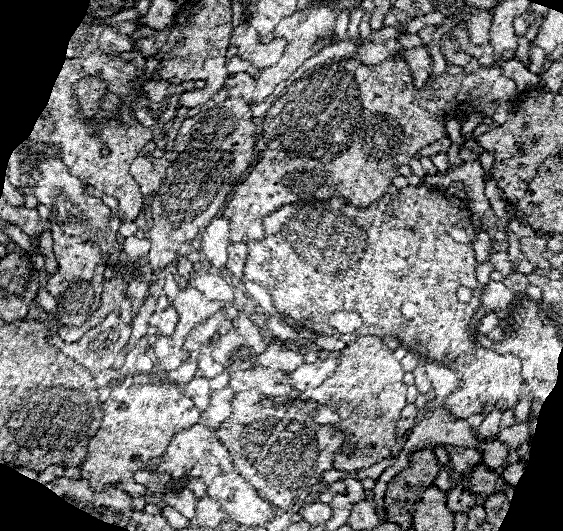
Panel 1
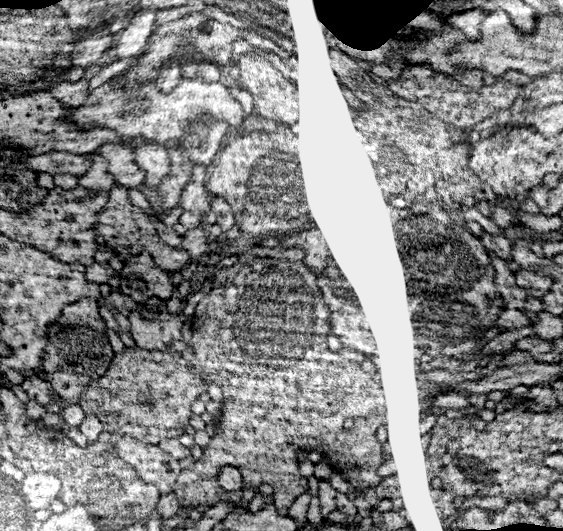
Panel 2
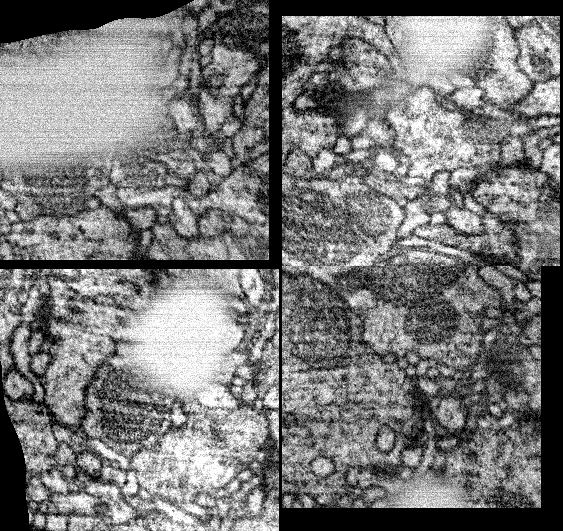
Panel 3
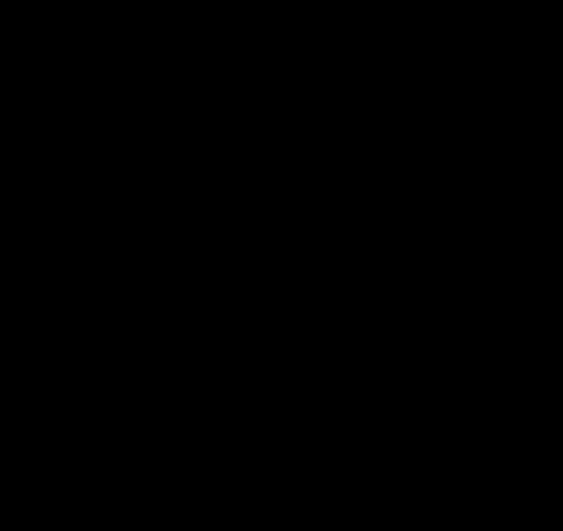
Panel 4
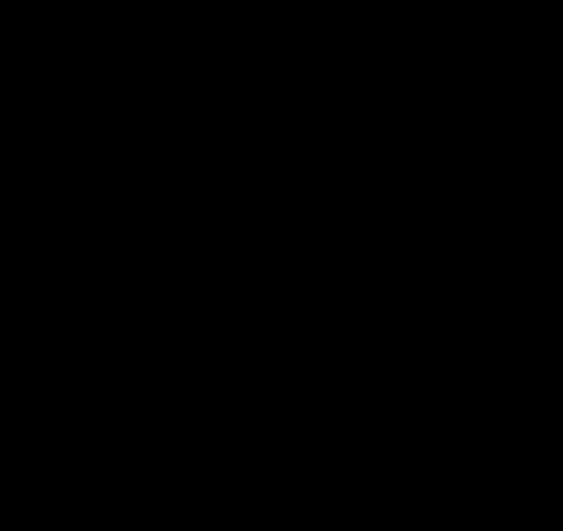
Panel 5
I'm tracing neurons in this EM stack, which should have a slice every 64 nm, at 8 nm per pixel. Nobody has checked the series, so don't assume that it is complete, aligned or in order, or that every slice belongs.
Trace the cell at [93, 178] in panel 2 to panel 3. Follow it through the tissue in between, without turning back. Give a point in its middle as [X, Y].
[142, 219]

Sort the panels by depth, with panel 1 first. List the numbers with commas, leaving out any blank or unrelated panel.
1, 3, 2

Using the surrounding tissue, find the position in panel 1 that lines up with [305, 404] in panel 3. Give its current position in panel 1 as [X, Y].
[399, 288]

